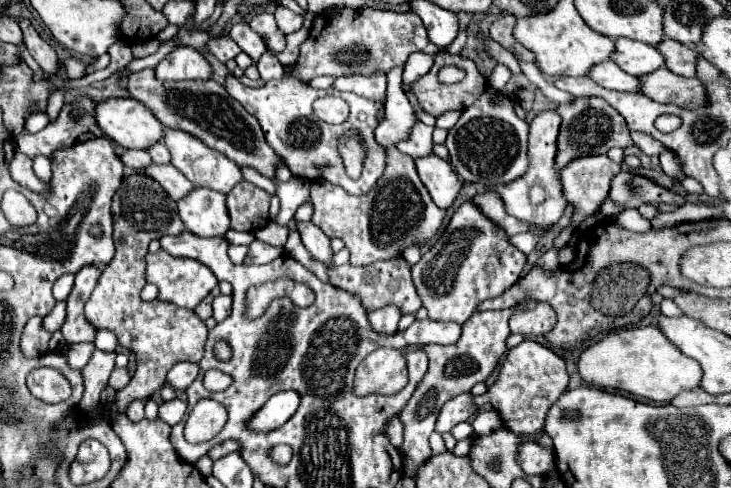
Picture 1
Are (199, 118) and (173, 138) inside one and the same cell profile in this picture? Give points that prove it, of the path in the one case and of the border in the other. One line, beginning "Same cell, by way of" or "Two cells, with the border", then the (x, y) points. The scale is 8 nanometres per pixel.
Two cells, with the border (165, 128), (183, 129), (188, 133), (194, 134), (194, 137), (198, 137), (198, 139), (201, 139), (212, 149), (223, 153), (241, 168)

